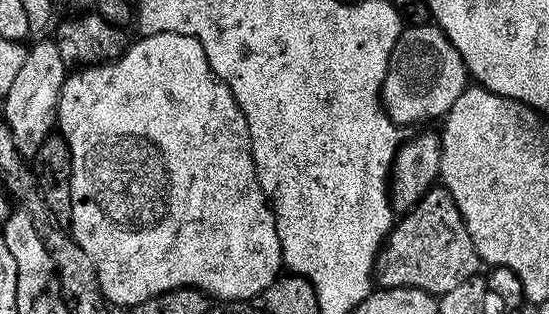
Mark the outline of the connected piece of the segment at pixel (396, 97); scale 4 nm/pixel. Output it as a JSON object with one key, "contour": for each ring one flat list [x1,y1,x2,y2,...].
{"contour":[[419,23,404,28,393,51,383,84,383,110,389,120,400,127,438,122,446,118,468,88,467,69,447,37,434,24]]}

